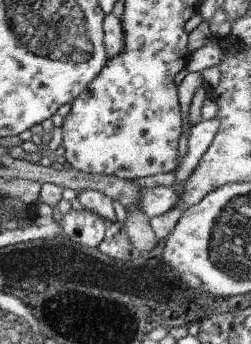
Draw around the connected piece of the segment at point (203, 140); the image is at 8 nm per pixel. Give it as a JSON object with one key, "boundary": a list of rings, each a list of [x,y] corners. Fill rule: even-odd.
{"boundary":[[[215,116],[210,120],[202,120],[195,126],[191,127],[190,135],[188,137],[188,152],[182,161],[182,166],[176,173],[176,187],[181,181],[186,181],[190,174],[196,169],[201,157],[206,153],[210,147],[216,132],[218,131],[219,117]]]}

